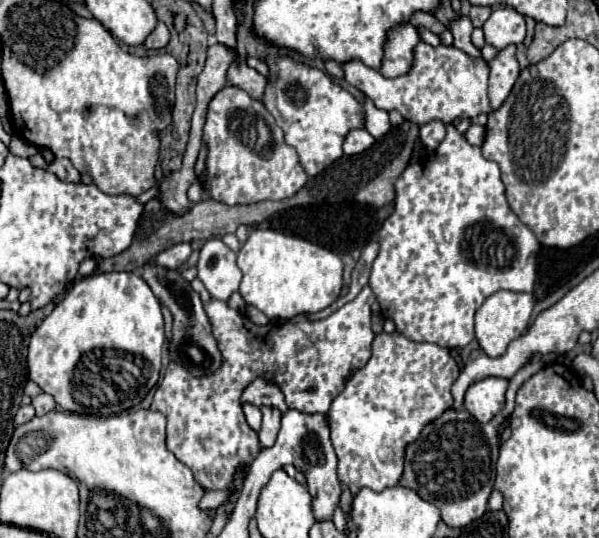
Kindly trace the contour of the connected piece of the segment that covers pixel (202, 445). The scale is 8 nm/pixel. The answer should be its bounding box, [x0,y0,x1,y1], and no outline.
[151,286,375,490]

